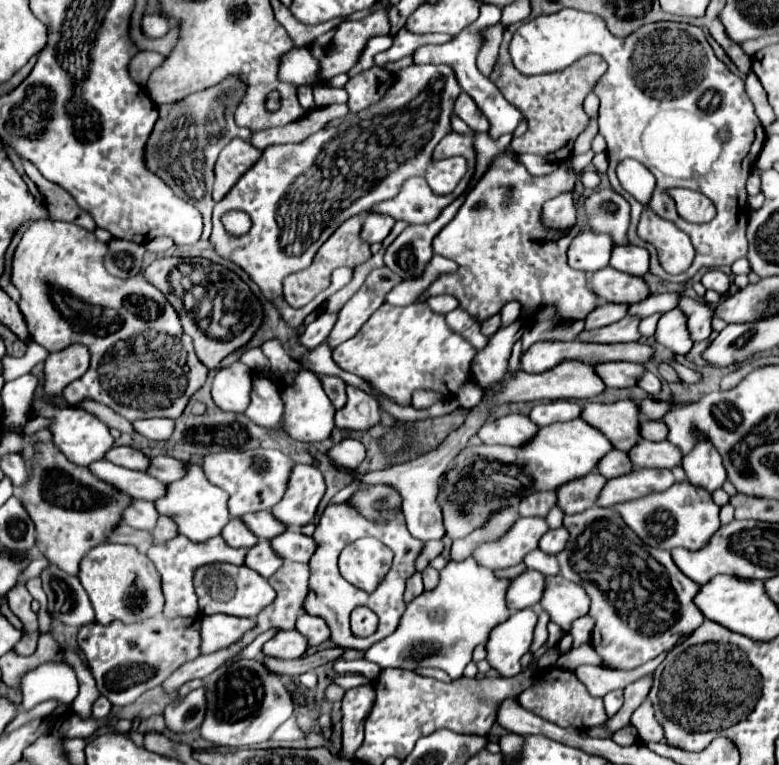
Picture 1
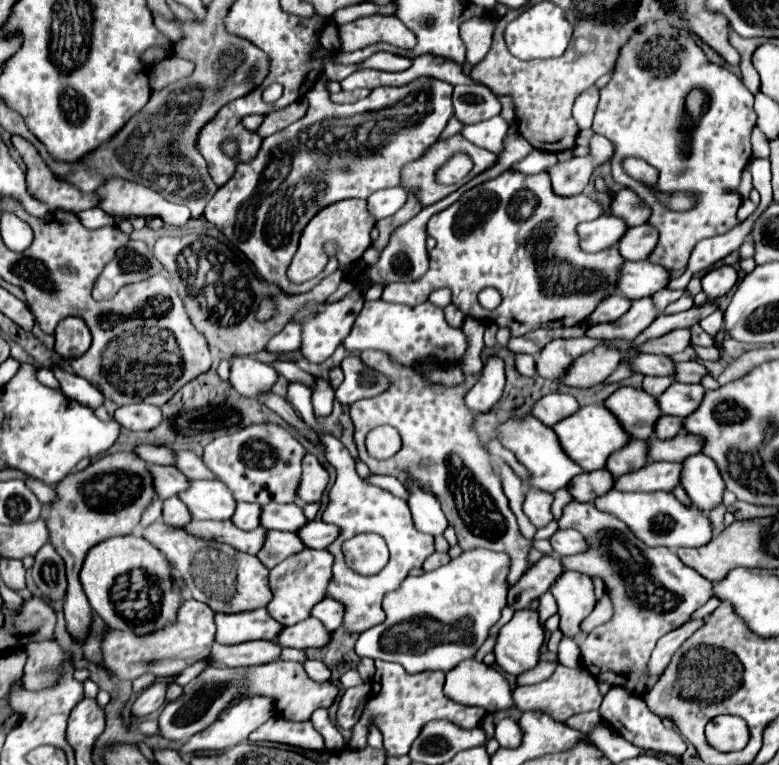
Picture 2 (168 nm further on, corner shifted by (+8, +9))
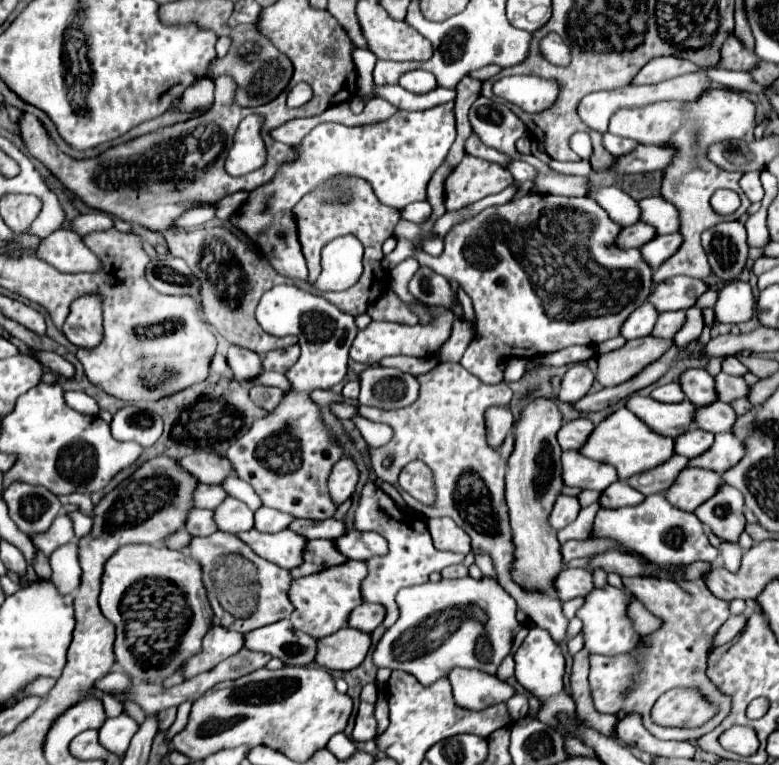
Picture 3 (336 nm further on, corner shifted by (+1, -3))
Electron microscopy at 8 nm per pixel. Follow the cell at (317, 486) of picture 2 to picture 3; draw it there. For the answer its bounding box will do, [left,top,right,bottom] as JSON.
[329,458,359,506]

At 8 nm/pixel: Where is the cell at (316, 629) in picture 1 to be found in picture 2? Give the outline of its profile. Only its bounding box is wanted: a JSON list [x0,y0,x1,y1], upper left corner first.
[312,598,344,632]

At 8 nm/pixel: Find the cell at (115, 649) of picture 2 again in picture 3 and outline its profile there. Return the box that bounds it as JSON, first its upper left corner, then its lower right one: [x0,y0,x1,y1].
[179,624,243,680]

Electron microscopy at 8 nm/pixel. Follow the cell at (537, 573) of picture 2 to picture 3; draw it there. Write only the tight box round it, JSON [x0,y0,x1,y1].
[553,568,593,602]

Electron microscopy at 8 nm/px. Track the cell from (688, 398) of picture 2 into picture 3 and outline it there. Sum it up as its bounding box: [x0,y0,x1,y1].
[693,400,735,432]

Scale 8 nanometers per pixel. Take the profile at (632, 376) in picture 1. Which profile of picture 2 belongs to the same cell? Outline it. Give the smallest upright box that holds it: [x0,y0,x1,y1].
[630,354,676,376]

